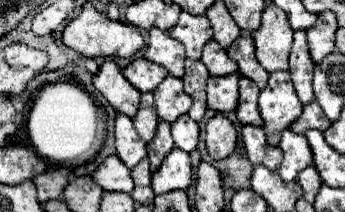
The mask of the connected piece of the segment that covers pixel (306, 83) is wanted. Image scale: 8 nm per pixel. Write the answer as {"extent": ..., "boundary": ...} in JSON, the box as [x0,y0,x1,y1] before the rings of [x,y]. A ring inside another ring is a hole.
{"extent":[289,30,313,104],"boundary":[[[305,30],[293,34],[293,46],[291,46],[291,56],[289,56],[289,74],[295,86],[295,92],[301,100],[301,104],[313,102],[313,88],[311,88],[311,78],[313,78],[313,60],[309,56],[307,48],[307,34]]]}

